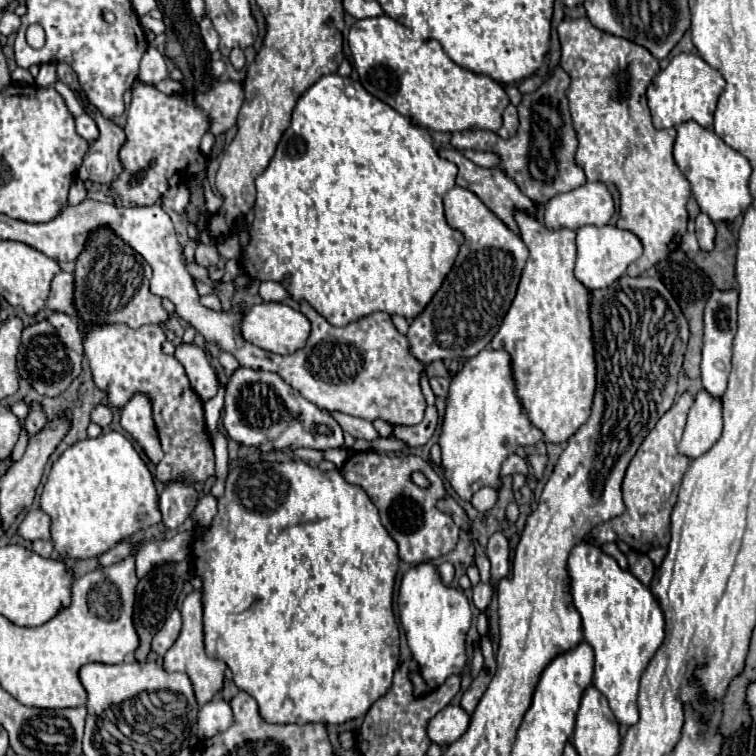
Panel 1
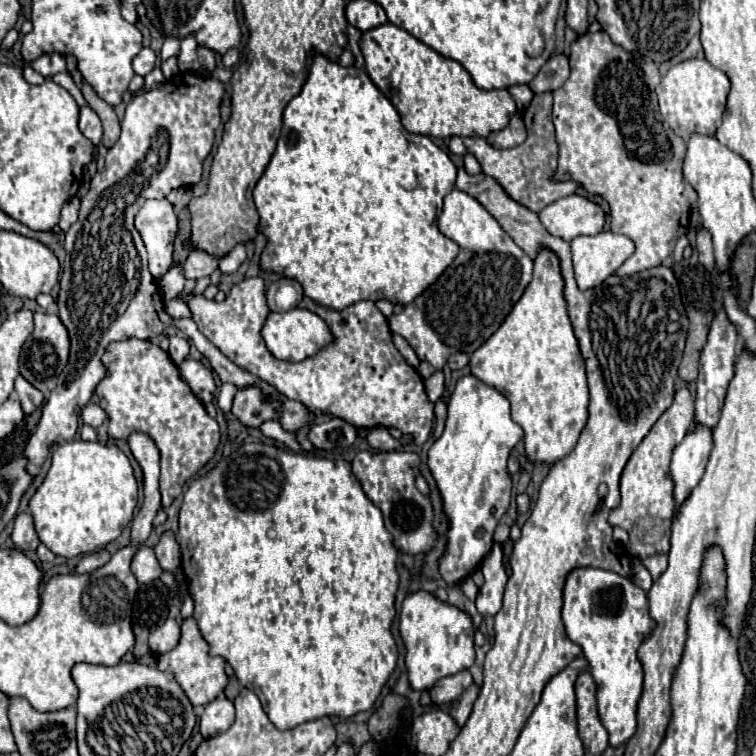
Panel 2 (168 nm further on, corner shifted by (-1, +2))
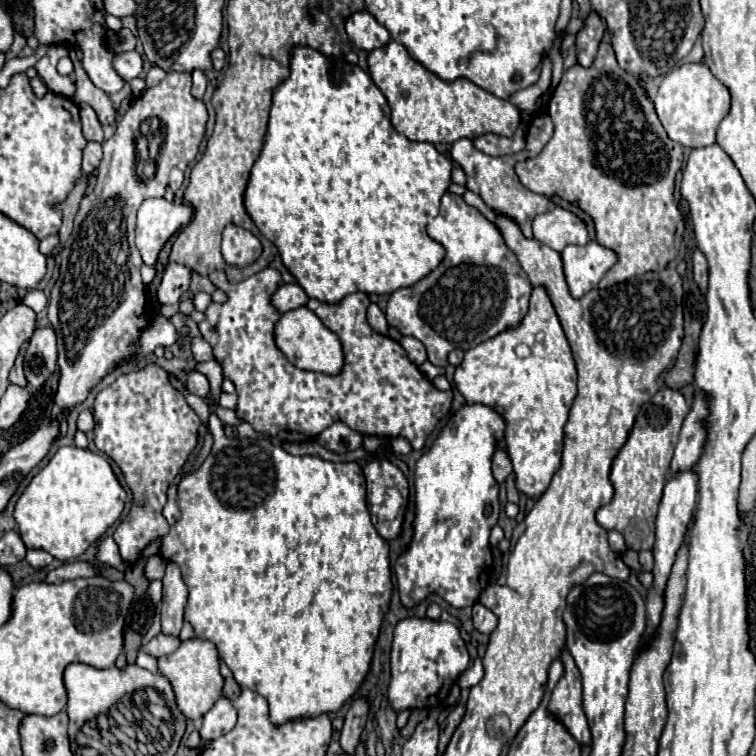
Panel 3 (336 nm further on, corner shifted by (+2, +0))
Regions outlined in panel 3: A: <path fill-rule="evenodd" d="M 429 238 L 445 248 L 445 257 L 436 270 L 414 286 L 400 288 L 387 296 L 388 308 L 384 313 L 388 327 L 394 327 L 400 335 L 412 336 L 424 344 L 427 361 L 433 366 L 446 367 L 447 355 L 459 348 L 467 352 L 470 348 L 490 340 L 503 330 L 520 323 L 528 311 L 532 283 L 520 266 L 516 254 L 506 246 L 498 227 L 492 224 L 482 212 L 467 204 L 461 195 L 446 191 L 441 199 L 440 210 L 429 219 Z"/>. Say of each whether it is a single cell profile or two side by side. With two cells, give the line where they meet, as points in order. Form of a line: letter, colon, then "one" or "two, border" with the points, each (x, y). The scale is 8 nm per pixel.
A: one

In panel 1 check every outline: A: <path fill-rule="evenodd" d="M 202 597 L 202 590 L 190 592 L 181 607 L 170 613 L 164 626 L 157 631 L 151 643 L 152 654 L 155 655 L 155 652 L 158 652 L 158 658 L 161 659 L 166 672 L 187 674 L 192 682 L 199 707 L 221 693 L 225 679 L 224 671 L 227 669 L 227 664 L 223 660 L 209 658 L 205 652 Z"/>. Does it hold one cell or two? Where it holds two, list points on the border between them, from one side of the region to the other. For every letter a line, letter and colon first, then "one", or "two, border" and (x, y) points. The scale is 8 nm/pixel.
A: two, border (178, 608), (182, 623), (181, 629), (161, 658)

